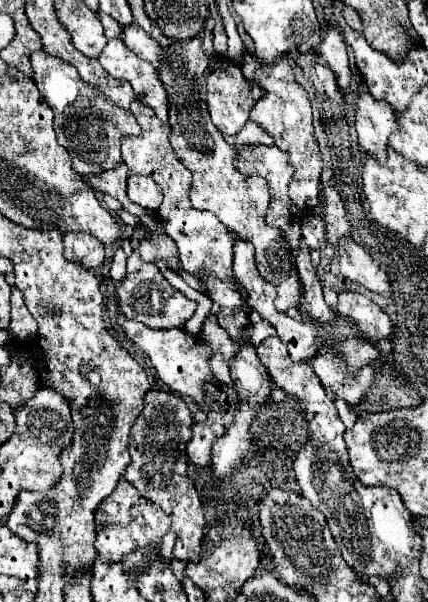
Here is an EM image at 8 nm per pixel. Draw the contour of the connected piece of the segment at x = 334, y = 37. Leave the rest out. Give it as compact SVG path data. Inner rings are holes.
M328 24L328 30L326 30L326 36L320 44L320 54L322 58L328 62L328 66L336 72L336 80L338 80L338 86L342 90L348 88L350 84L350 66L348 66L348 46L344 42L344 36L340 34L340 28L334 26L334 24Z

